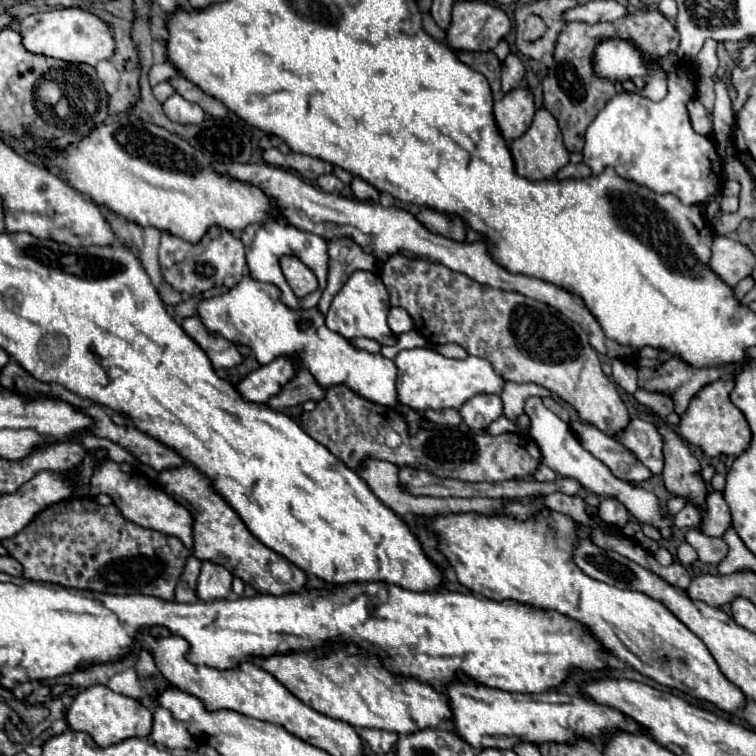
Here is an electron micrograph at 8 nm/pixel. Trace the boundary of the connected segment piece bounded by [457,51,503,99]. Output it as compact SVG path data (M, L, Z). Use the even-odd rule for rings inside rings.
M457 51L457 57L469 65L471 69L483 73L491 85L493 97L499 99L503 97L501 91L501 61L497 59L497 55L493 51L485 51L485 53L473 53L473 51Z

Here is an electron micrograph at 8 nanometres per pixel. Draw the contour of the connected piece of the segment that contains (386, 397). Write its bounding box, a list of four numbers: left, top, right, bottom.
[205,273,397,407]

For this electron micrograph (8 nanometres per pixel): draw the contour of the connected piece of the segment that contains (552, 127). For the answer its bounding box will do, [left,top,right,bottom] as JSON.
[509,107,569,181]

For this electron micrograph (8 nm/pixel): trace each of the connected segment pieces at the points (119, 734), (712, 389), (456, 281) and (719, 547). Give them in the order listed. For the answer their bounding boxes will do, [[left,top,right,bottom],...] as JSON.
[[65,685,153,747],[679,379,751,457],[381,255,631,437],[685,529,727,565]]

